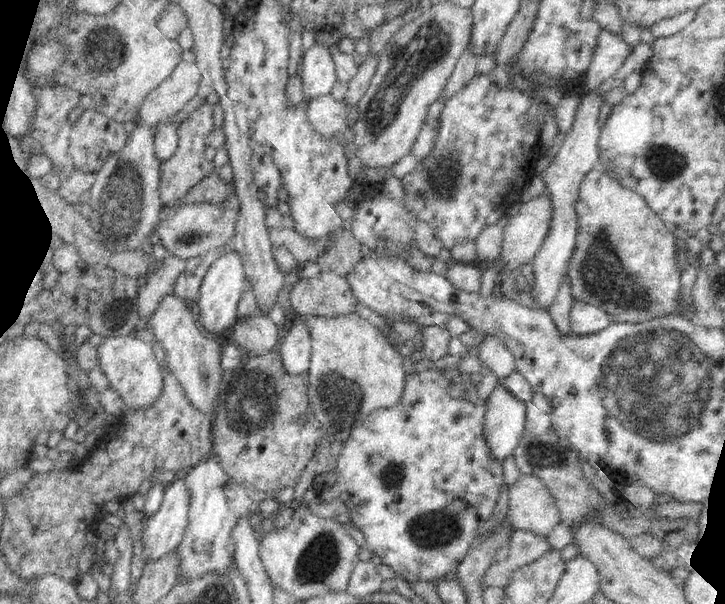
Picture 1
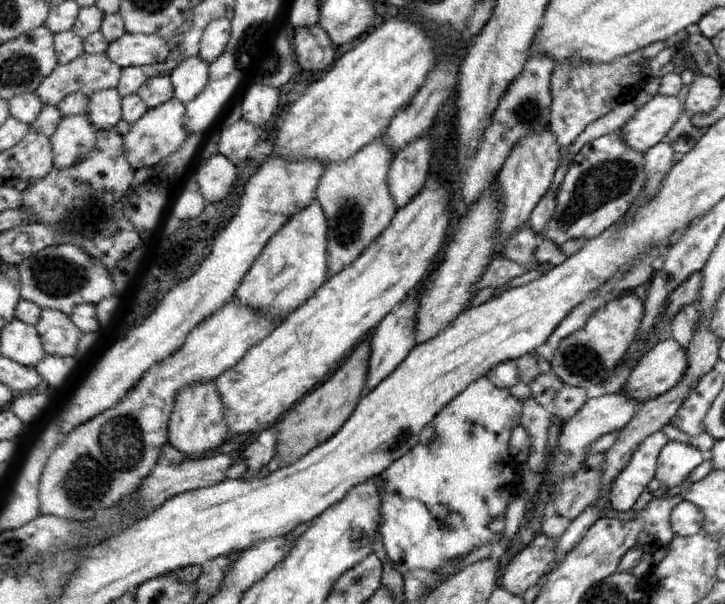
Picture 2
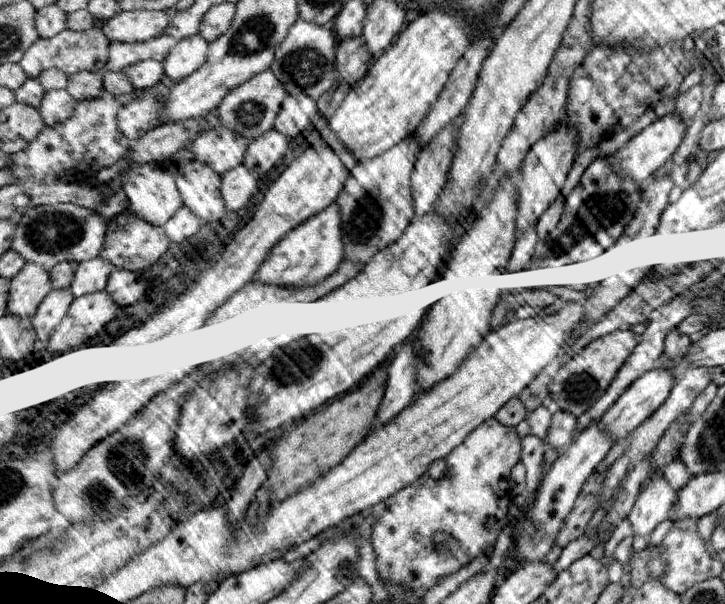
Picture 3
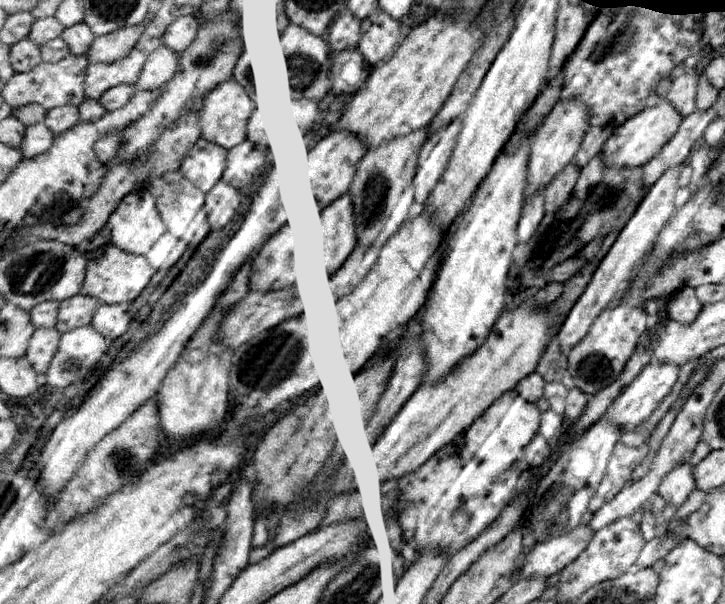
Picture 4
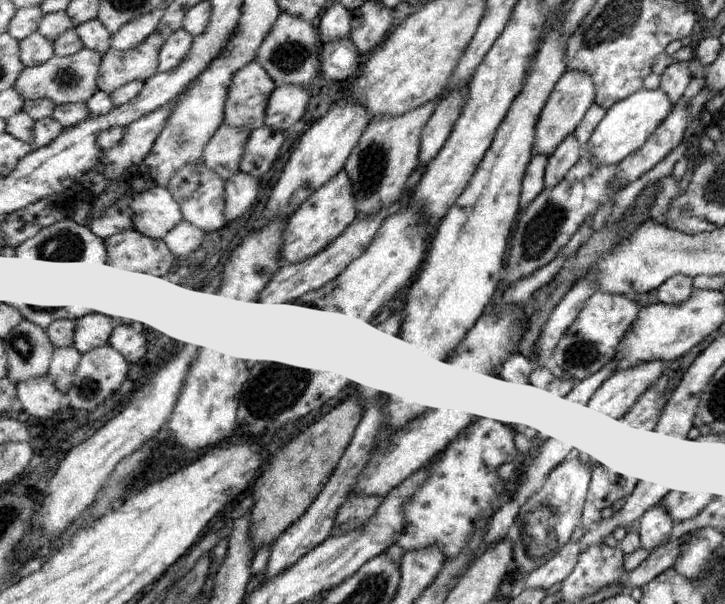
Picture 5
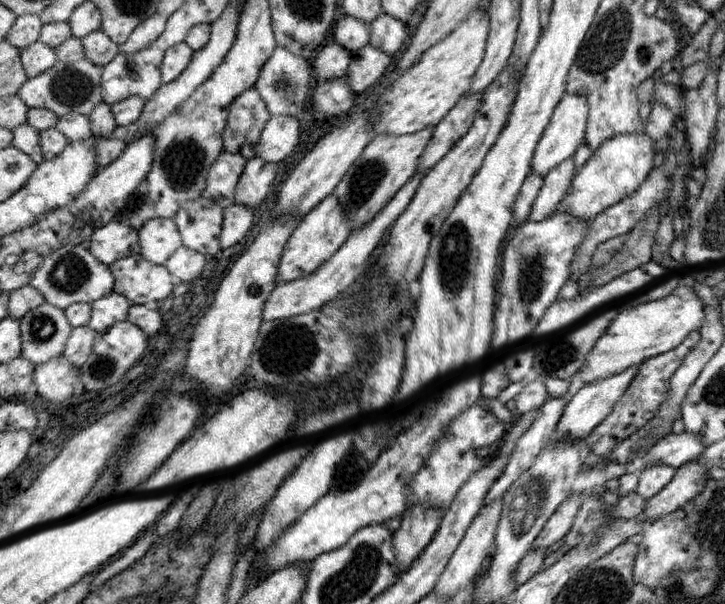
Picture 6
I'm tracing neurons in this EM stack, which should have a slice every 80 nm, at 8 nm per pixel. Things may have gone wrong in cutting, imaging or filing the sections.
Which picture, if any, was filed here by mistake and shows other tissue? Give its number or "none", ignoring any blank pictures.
1

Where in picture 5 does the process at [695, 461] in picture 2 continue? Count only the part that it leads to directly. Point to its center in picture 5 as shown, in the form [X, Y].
[656, 527]

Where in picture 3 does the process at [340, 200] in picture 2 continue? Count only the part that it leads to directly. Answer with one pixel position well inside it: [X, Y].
[377, 205]

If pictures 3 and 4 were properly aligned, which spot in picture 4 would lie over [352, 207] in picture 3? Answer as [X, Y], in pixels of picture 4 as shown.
[359, 202]

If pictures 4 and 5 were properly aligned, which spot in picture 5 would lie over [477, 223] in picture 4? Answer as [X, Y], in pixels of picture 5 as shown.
[478, 196]

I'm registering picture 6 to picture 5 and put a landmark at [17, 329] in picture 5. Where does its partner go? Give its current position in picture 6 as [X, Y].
[35, 311]

